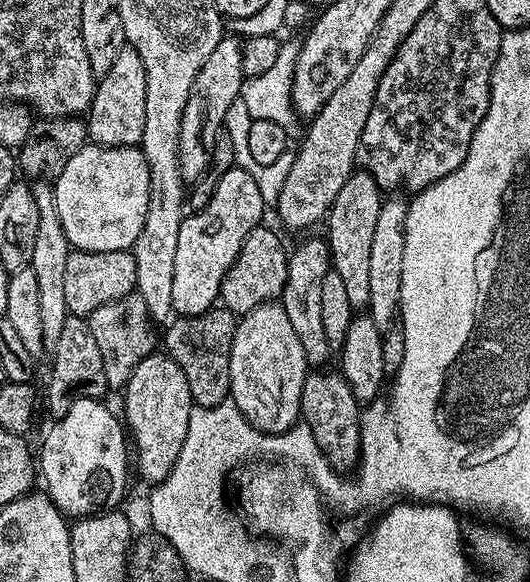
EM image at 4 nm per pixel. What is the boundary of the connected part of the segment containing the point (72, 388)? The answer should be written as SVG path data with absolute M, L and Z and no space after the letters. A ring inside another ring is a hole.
M68 316L53 342L55 355L51 358L51 379L47 382L47 410L52 414L50 417L57 420L69 412L78 398L102 399L108 388L105 364L101 364L101 352L97 349L97 340L93 340L93 332L89 332L86 317Z

